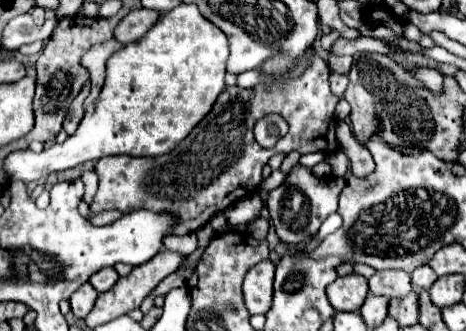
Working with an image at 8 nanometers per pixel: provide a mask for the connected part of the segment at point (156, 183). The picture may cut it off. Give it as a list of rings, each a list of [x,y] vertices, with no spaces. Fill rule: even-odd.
[[[311,45],[301,57],[275,55],[263,63],[261,73],[275,79],[283,79],[293,67],[301,65],[305,59],[307,65],[299,77],[287,79],[287,85],[257,85],[255,89],[227,87],[215,101],[213,109],[205,119],[183,139],[177,149],[161,157],[103,157],[97,161],[95,171],[99,175],[99,189],[89,205],[89,213],[97,215],[107,209],[119,209],[129,213],[135,209],[151,211],[173,211],[179,213],[183,223],[175,229],[177,235],[187,235],[203,227],[213,213],[225,211],[229,205],[237,203],[261,183],[261,169],[275,153],[331,153],[339,147],[335,137],[335,105],[339,97],[329,89],[329,67],[321,53]],[[279,113],[289,123],[289,133],[277,141],[275,147],[263,149],[253,139],[253,125],[257,119]]]

